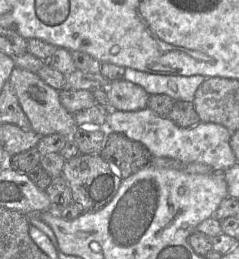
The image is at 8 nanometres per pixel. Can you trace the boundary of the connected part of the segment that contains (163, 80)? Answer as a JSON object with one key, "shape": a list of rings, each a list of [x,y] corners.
{"shape":[[[124,68],[124,80],[141,86],[149,95],[166,94],[175,101],[193,102],[198,87],[207,79],[203,75],[158,75]]]}

